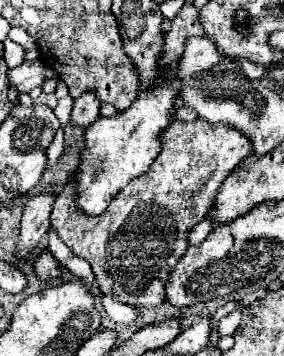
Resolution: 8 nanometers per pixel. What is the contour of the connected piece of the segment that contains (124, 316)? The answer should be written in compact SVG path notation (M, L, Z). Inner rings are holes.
M101 294L101 302L103 302L103 308L107 310L107 314L109 314L109 318L111 318L113 322L133 324L133 322L137 320L135 308L125 306L123 302L117 302L117 300L113 300L113 298L109 298L109 296L103 296L103 294Z

